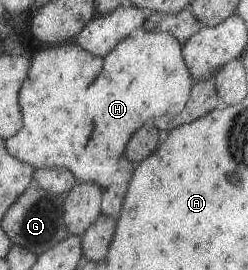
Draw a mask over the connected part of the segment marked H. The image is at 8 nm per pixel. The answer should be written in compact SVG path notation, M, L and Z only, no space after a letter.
M142 25L100 58L100 71L96 73L96 79L88 83L88 95L84 95L84 109L88 111L90 133L88 139L84 139L84 147L80 147L80 155L76 155L76 167L72 167L72 175L76 182L95 183L100 187L99 208L102 214L115 220L119 216L128 182L136 166L123 156L130 136L142 124L151 122L158 115L180 113L188 101L193 84L181 54L180 42L166 32L146 31Z

